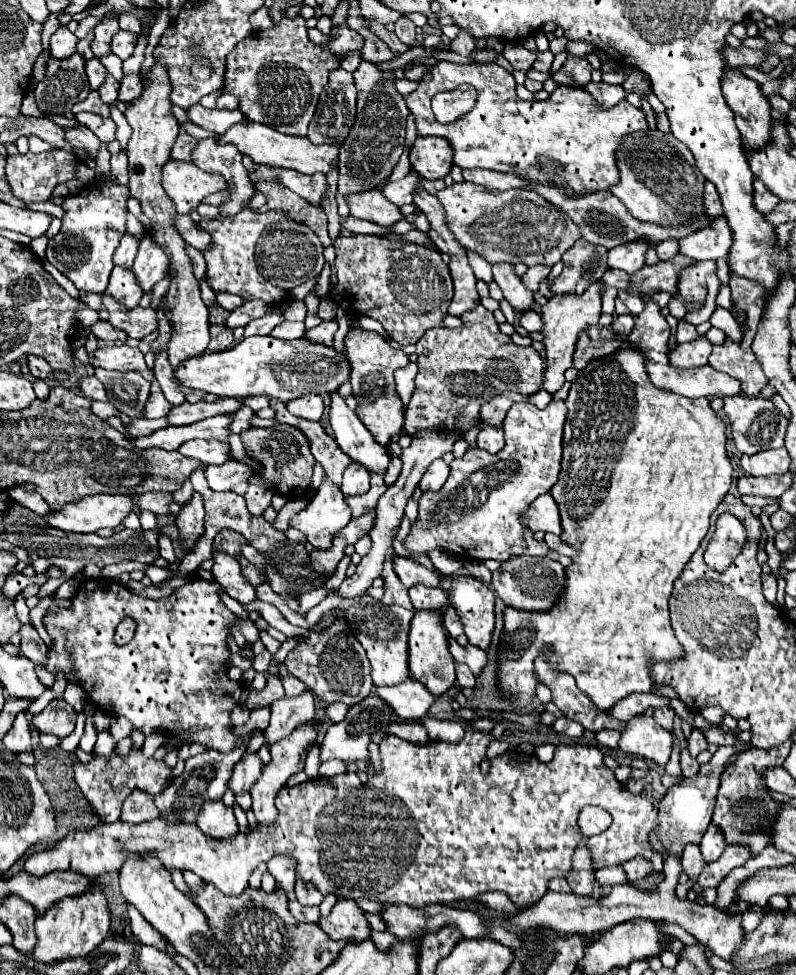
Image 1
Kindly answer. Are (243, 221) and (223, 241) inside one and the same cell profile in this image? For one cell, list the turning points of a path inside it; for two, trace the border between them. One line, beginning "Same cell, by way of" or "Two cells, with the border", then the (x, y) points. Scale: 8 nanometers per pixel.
Same cell, by way of (234, 233)

